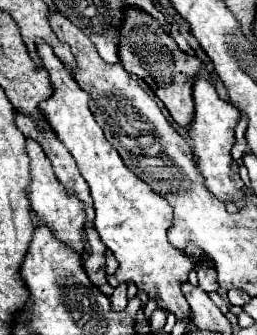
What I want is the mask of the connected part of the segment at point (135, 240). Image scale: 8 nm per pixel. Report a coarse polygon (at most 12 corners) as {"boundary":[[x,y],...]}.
{"boundary":[[51,45],[39,103],[77,161],[95,229],[177,319],[193,261],[167,241],[171,205],[123,163]]}

